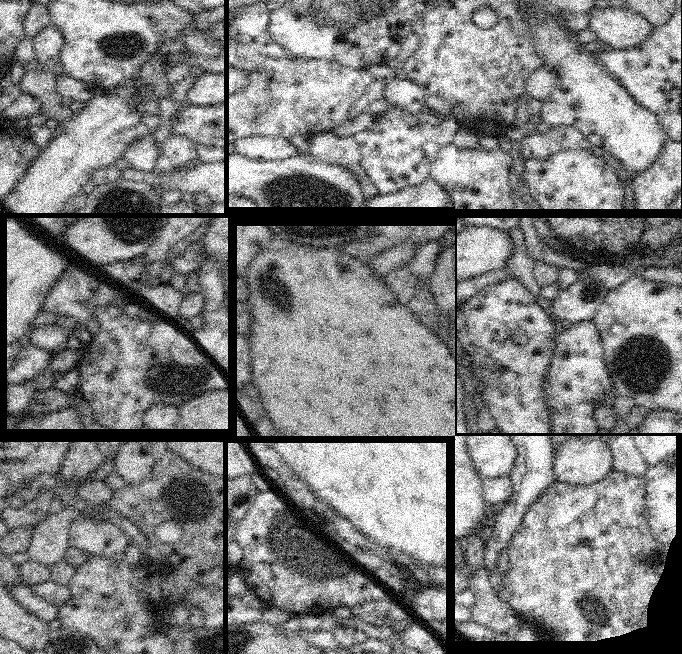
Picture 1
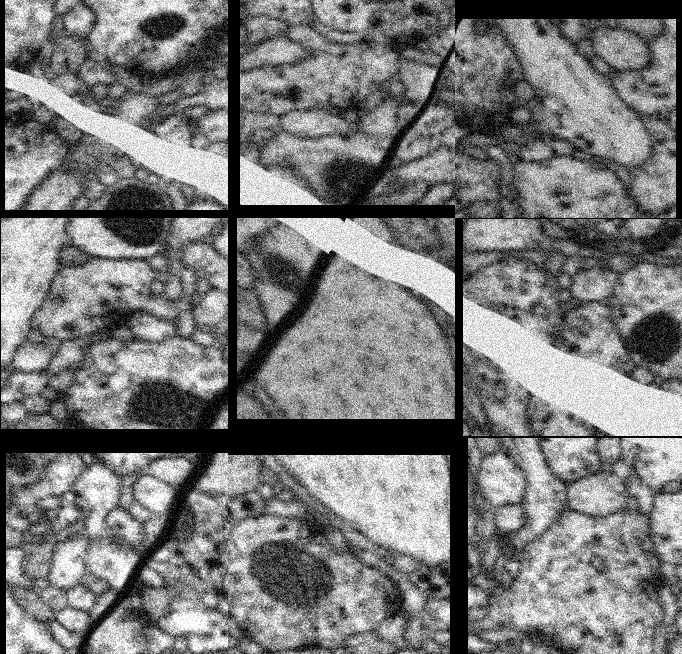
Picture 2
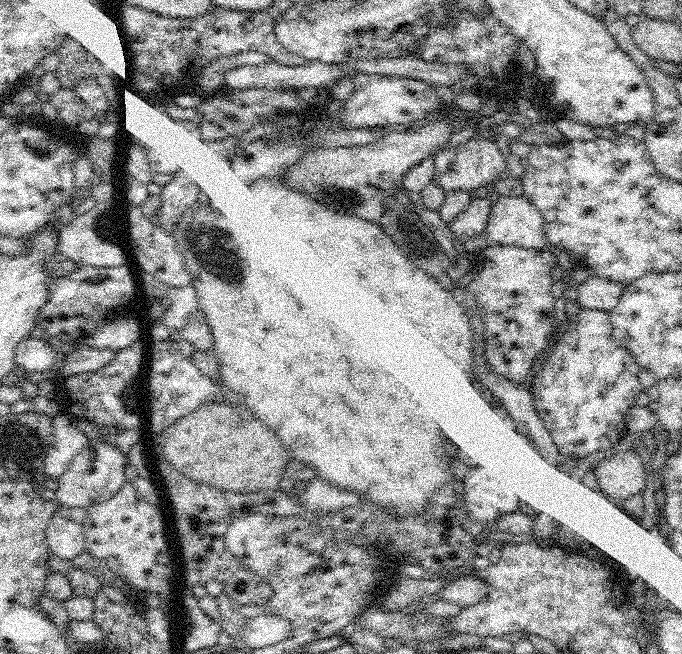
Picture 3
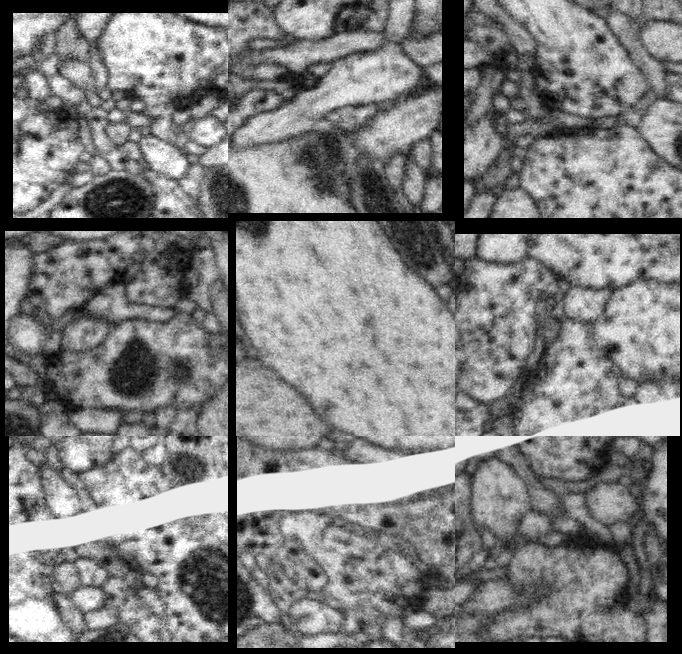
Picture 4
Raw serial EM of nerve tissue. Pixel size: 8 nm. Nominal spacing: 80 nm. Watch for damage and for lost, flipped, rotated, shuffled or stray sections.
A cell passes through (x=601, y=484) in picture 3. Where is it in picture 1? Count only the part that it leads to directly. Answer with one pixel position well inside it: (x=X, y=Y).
(x=581, y=459)

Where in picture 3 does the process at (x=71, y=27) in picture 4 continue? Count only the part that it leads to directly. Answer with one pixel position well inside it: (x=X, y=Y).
(x=76, y=64)

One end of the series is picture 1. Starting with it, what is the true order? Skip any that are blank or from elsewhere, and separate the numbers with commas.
1, 2, 3, 4

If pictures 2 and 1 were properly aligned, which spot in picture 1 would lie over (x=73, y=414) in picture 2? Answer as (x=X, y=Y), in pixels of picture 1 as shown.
(x=80, y=392)

